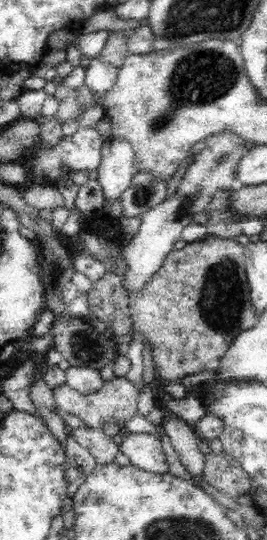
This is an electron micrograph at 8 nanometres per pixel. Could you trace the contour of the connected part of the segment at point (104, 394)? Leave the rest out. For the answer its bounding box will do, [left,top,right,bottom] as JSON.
[53,376,139,430]

